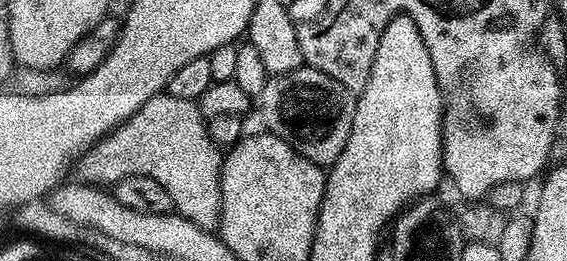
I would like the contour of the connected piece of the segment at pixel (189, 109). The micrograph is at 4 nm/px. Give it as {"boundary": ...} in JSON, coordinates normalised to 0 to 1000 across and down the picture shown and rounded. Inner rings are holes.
{"boundary":[[[295,349],[259,379],[238,441],[231,441],[213,483],[198,494],[187,525],[153,575],[132,621],[132,663],[143,674],[145,697],[166,716],[198,716],[210,686],[224,686],[231,670],[259,670],[259,686],[273,686],[273,701],[287,701],[295,747],[302,747],[307,805],[321,831],[337,839],[344,870],[381,881],[390,854],[390,625],[392,575],[365,517],[360,475],[347,479],[356,460],[354,421],[347,387],[309,379]]]}

